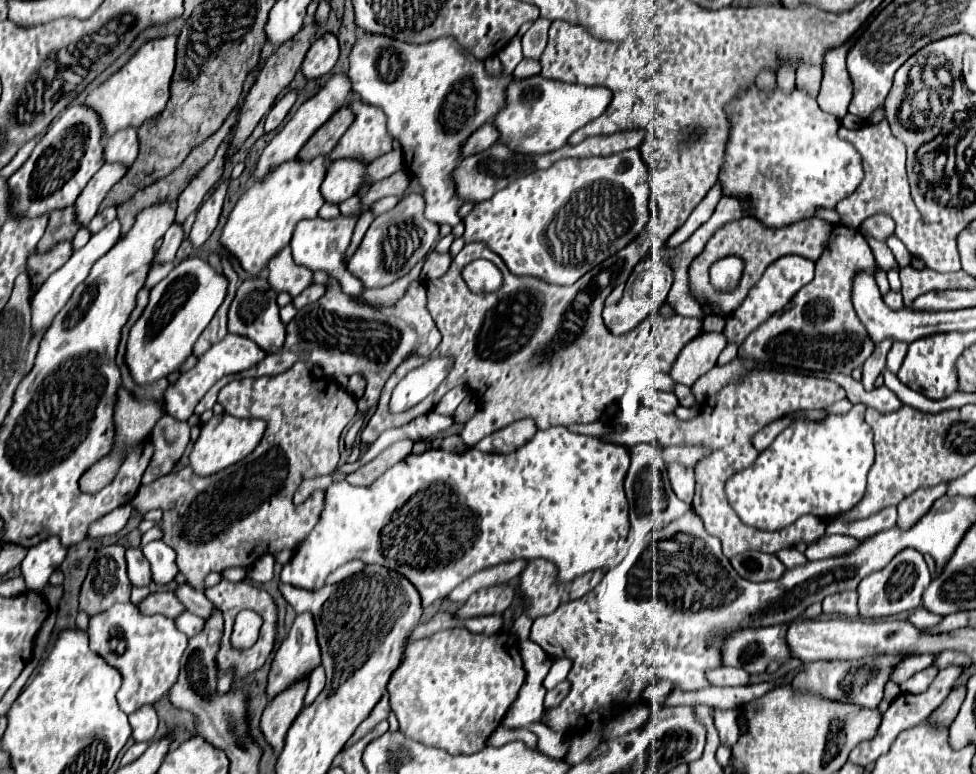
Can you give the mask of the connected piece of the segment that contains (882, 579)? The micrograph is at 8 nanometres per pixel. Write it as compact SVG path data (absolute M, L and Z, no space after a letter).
M915 548L899 552L883 570L877 570L861 580L859 592L859 616L861 618L885 618L899 612L915 610L923 600L923 590L931 584L929 568Z

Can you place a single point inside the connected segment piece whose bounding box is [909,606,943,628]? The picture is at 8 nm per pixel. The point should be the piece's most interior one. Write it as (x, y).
(924, 618)

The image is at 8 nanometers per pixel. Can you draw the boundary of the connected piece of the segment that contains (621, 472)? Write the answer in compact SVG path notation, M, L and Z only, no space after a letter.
M554 426L545 430L538 430L524 446L511 452L511 454L487 454L471 448L465 454L453 454L445 450L425 450L423 454L409 454L395 466L391 466L383 476L379 476L371 486L351 486L345 480L343 482L333 482L325 490L325 506L323 514L313 528L313 532L299 544L293 560L283 566L281 572L281 582L303 588L303 590L319 590L325 586L325 580L331 572L335 572L339 566L347 564L349 560L363 560L365 564L381 564L385 568L391 568L399 574L403 574L411 584L417 586L417 592L421 596L421 604L429 606L431 602L445 598L455 586L459 586L465 578L471 574L497 566L501 562L511 562L511 560L531 560L531 558L545 558L557 566L557 582L565 584L575 580L577 576L587 574L589 570L595 568L615 568L627 554L627 536L629 536L629 506L627 498L623 494L623 478L629 470L629 450L625 446L617 446L611 442L601 442L599 438L583 436L583 434L573 434L563 426Z

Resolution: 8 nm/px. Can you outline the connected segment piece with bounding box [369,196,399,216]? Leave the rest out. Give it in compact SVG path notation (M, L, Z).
M387 196L387 198L381 198L381 200L373 202L373 204L369 206L369 210L371 210L375 216L379 216L379 214L383 214L383 212L391 210L397 202L399 202L399 198L395 198L395 196Z

